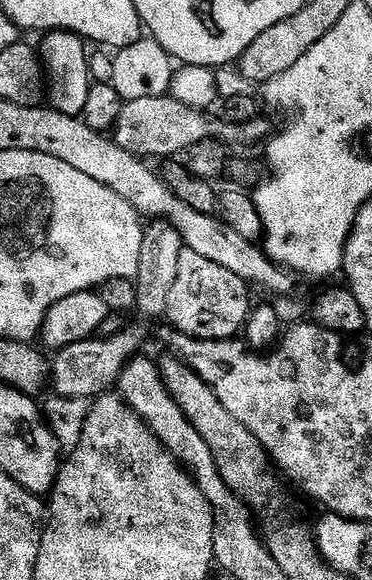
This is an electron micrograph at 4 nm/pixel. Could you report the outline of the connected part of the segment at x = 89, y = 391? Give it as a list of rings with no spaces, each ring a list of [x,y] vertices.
[[[122,329],[116,336],[104,341],[89,340],[70,344],[64,350],[55,351],[50,362],[50,386],[61,398],[95,399],[109,388],[117,385],[117,380],[124,367],[141,353],[140,345],[144,334],[140,330]]]

